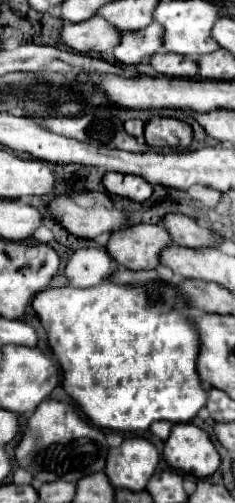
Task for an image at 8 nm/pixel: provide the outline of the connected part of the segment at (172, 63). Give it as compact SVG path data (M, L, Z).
M156 53L150 59L150 63L160 75L166 77L180 77L180 79L198 77L196 57L182 57L178 53Z

